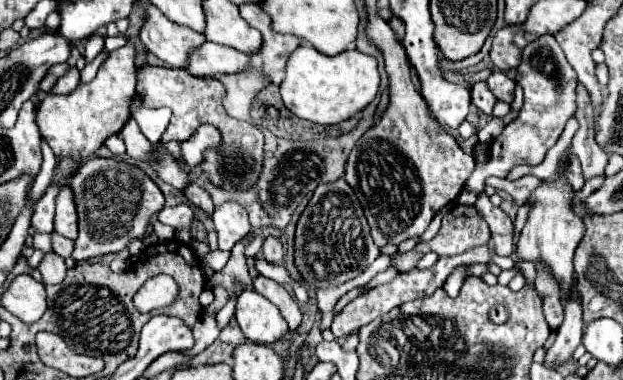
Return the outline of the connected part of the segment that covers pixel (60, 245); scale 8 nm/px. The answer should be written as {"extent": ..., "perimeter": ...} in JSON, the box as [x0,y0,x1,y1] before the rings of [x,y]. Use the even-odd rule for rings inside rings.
{"extent":[52,233,74,259],"perimeter":[[[52,233],[52,251],[54,253],[58,253],[60,257],[66,259],[66,257],[70,257],[72,249],[74,249],[74,241],[72,239],[66,239],[66,237],[58,235],[58,233]]]}

